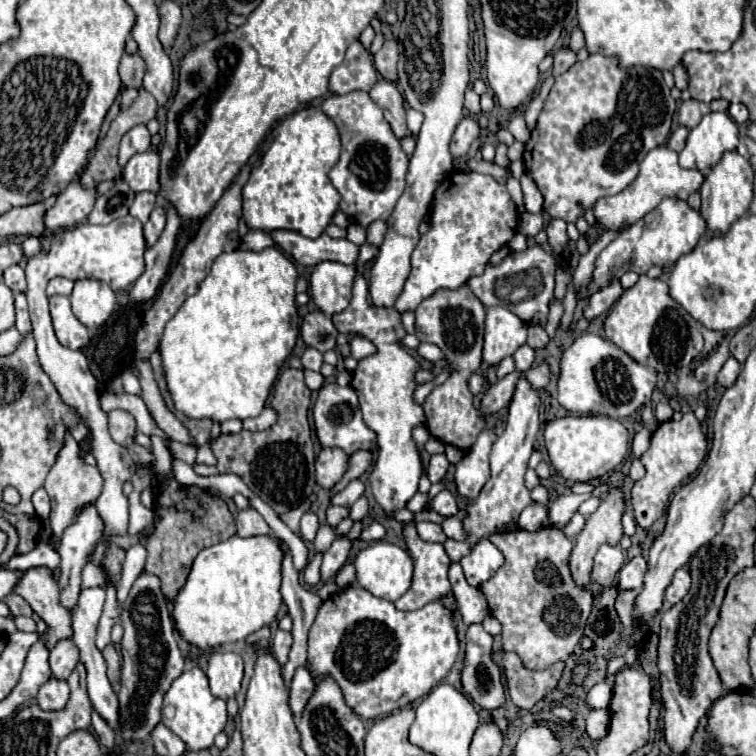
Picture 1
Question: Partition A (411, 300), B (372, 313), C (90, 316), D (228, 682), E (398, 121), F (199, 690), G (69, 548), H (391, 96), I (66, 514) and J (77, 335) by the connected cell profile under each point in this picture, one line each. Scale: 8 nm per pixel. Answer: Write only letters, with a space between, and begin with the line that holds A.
A
B
C
D
E H
F
G
I
J

